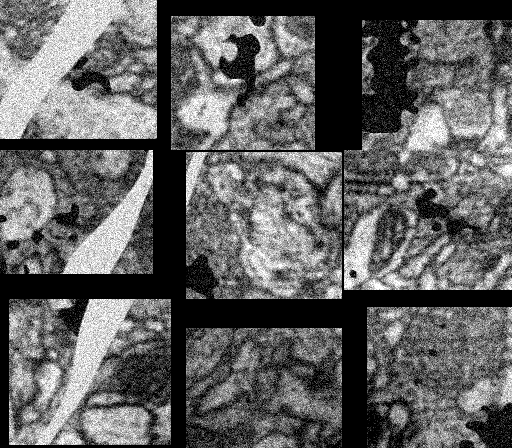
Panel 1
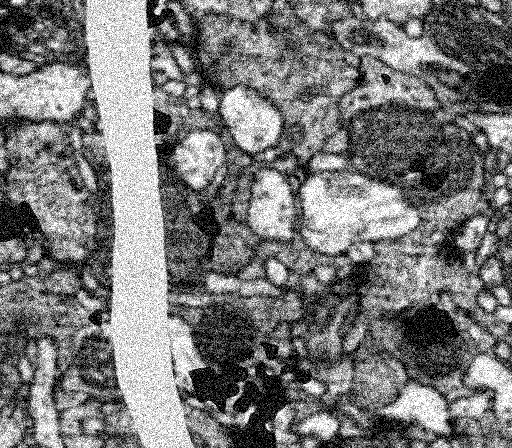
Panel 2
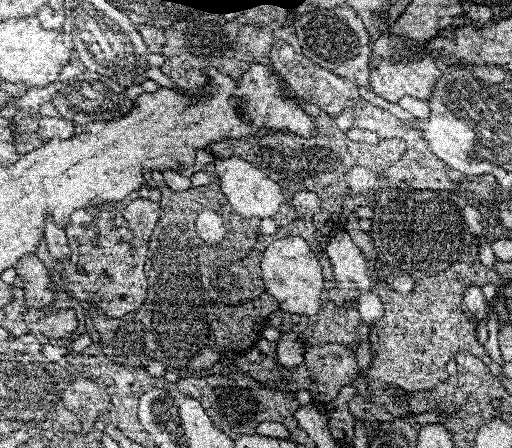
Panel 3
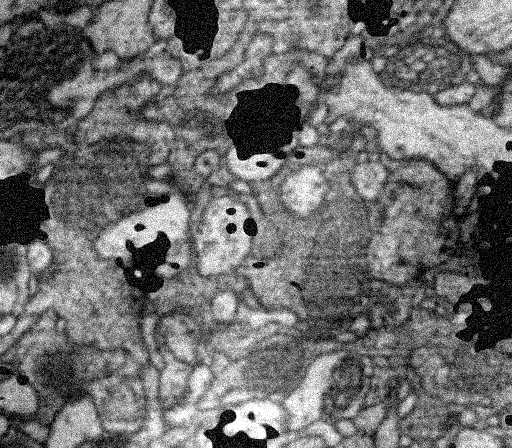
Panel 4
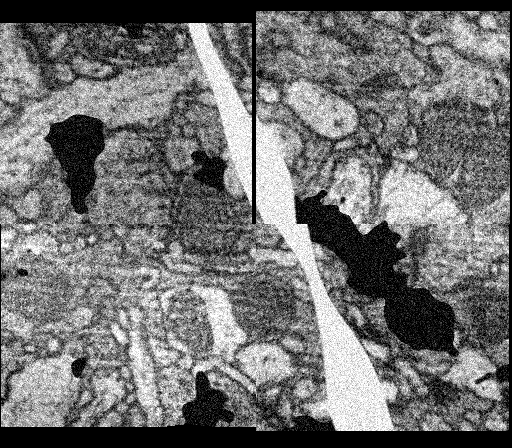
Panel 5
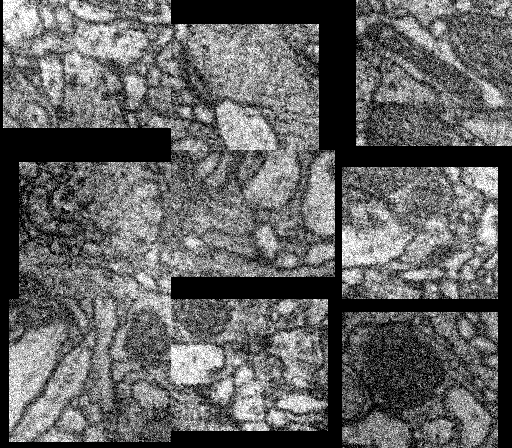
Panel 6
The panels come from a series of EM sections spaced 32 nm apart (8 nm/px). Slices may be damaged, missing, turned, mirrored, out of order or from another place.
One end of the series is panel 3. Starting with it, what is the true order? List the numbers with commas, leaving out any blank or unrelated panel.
3, 1, 4, 5, 2, 6

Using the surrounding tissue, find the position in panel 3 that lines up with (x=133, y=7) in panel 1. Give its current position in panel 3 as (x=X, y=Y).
(x=49, y=47)

